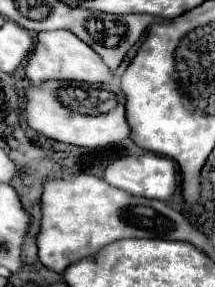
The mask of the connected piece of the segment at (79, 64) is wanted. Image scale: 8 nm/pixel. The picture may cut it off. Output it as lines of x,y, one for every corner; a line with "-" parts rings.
67,30
39,32
35,50
27,60
25,72
35,86
47,80
77,80
77,82
111,82
113,80
113,72
105,66
101,56
97,56
95,50
91,50
85,42
81,42
75,34

